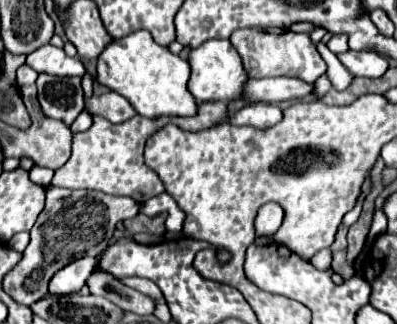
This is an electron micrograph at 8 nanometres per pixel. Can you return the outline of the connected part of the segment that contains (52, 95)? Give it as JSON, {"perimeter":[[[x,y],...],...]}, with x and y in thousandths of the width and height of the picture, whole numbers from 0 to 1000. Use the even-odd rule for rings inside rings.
{"perimeter":[[[98,228],[93,302],[108,352],[179,389],[209,340],[209,272],[204,241],[154,241],[128,228]]]}

